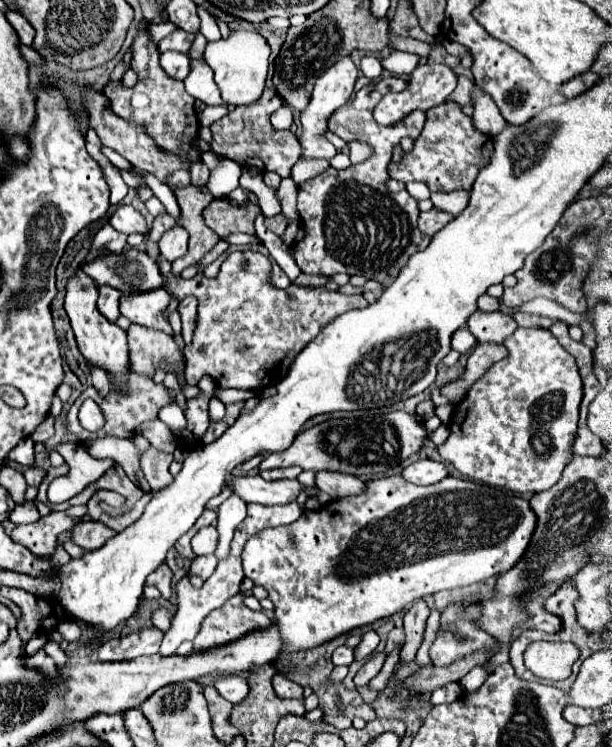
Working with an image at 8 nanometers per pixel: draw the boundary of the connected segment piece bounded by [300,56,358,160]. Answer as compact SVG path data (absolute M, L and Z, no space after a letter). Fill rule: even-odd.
M346 56L344 60L338 60L334 66L330 66L314 84L314 92L312 92L312 98L310 98L310 104L306 106L306 110L302 112L302 138L300 138L300 144L302 144L302 156L306 158L332 158L336 156L336 148L324 140L324 132L326 132L326 120L332 116L334 110L338 110L342 104L346 104L354 92L354 84L356 84L356 78L358 78L358 68L356 64L352 62L350 56Z

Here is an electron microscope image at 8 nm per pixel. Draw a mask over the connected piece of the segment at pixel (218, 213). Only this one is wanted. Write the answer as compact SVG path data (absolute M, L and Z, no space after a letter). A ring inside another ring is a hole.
M228 198L212 200L204 212L202 218L208 228L212 228L220 238L246 232L254 234L254 218L260 212L258 206L240 206L232 204Z

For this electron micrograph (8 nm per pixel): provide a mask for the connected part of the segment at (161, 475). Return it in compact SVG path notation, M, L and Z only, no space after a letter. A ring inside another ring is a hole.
M150 446L146 450L146 454L140 460L140 466L142 466L142 472L144 472L150 488L164 488L174 480L172 474L168 472L168 466L172 460L174 460L172 454L164 454L164 452L156 450L154 446Z

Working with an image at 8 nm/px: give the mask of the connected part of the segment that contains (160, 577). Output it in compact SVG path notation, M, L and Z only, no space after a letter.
M160 564L160 568L156 568L148 576L148 584L156 586L162 592L164 600L170 600L172 598L172 570L168 568L168 564Z

